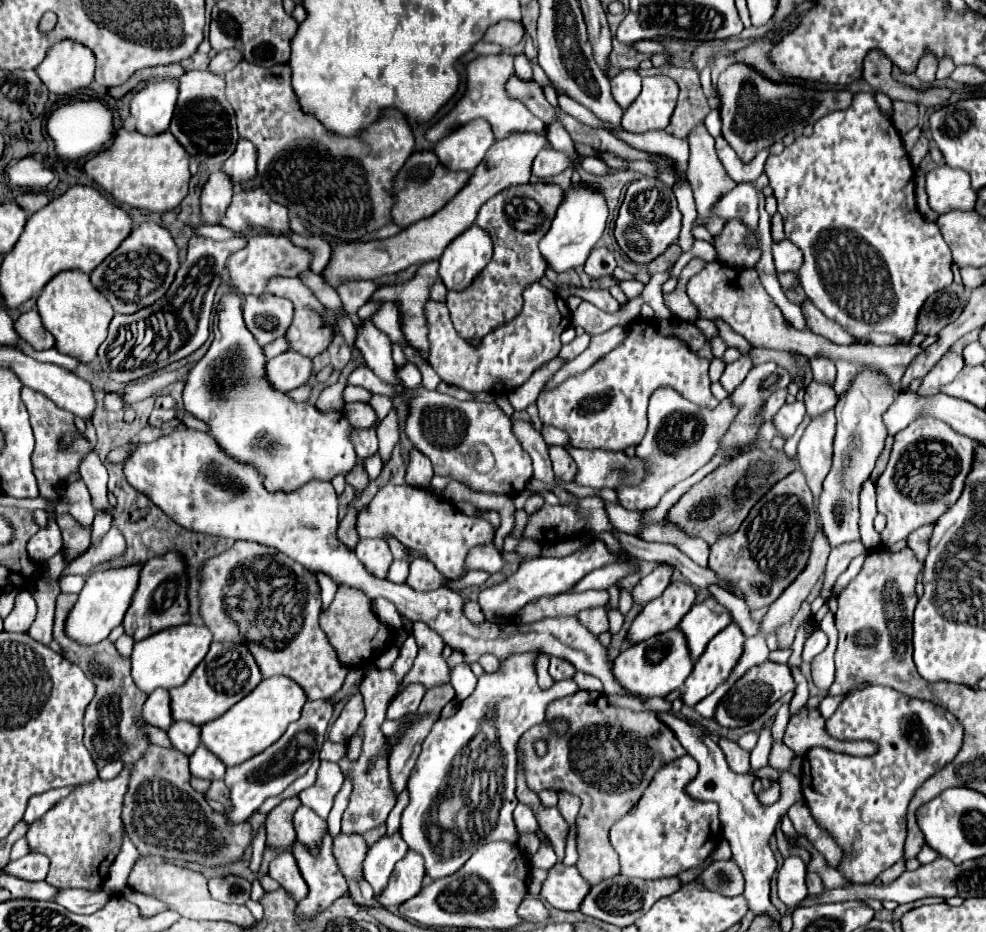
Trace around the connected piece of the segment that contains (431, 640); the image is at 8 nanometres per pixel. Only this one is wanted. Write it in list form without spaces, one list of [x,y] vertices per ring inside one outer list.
[[[412,622],[412,636],[416,638],[418,644],[418,656],[414,660],[412,670],[406,674],[400,690],[410,684],[410,682],[420,682],[426,688],[444,684],[450,680],[450,668],[446,666],[442,654],[444,642],[440,636],[436,636],[436,632],[432,628],[428,628],[428,624],[422,622]]]

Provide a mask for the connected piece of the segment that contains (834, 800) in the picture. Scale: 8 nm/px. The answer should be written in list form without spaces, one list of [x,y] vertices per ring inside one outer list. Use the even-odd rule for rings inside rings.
[[[866,686],[862,690],[850,692],[840,702],[836,712],[826,720],[826,732],[836,740],[872,740],[878,744],[878,752],[872,756],[850,756],[844,752],[828,750],[824,746],[810,748],[802,760],[800,778],[804,802],[812,818],[844,852],[838,864],[842,876],[850,882],[872,882],[880,872],[902,860],[908,804],[924,780],[928,780],[956,756],[964,730],[952,714],[948,716],[944,708],[932,702],[908,698],[886,686]]]

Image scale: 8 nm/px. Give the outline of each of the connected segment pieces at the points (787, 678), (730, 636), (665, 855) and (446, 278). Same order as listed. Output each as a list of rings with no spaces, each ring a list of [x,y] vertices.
[[[766,660],[766,662],[750,668],[734,684],[734,688],[728,692],[728,696],[724,698],[724,702],[718,704],[714,720],[720,726],[726,726],[726,728],[740,728],[740,726],[752,722],[754,718],[762,716],[772,702],[780,700],[790,690],[794,690],[794,678],[790,674],[790,668],[786,664],[778,664],[778,662],[772,662],[772,660]]]
[[[734,622],[726,626],[718,636],[714,636],[704,654],[696,660],[692,674],[684,682],[682,702],[686,706],[696,706],[702,698],[714,692],[714,688],[720,686],[736,666],[742,646],[744,634]]]
[[[682,756],[656,772],[638,804],[610,830],[610,842],[620,856],[624,876],[666,878],[700,866],[722,840],[716,802],[688,800],[684,784],[696,776],[696,760]]]
[[[472,224],[472,228],[464,230],[456,240],[448,244],[444,254],[440,256],[440,278],[450,290],[466,288],[476,274],[488,264],[492,258],[492,238],[490,234]]]

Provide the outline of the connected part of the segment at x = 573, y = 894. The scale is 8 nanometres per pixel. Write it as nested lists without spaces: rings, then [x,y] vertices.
[[[558,862],[554,868],[550,868],[548,878],[542,884],[540,896],[546,902],[550,902],[554,908],[578,910],[588,890],[590,884],[578,874],[574,866],[566,866]]]

